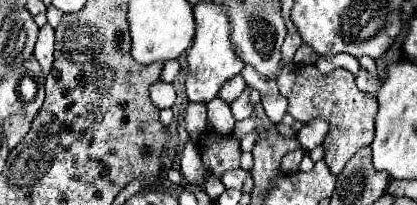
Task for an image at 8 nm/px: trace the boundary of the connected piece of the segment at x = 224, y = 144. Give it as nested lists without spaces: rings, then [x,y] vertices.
[[[206,129],[198,141],[198,151],[202,157],[202,163],[206,169],[212,171],[214,177],[222,177],[228,169],[236,169],[240,167],[240,143],[234,135],[218,135],[212,129]]]

